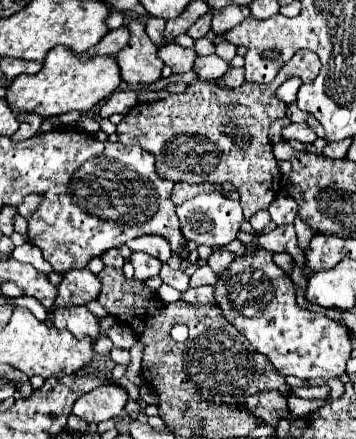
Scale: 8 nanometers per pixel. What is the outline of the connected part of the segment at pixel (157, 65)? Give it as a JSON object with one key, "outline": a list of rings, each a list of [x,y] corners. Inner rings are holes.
{"outline":[[[126,16],[124,26],[130,28],[130,42],[116,56],[122,80],[134,86],[160,80],[164,62],[156,54],[158,46],[148,38],[144,26],[132,16]]]}

